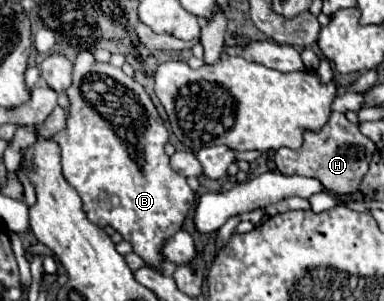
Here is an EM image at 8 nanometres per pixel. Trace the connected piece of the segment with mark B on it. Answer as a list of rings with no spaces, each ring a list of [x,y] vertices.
[[[81,51],[75,59],[73,83],[67,89],[67,97],[71,105],[65,129],[53,135],[53,141],[57,141],[61,147],[65,181],[69,181],[69,185],[79,193],[85,215],[89,221],[93,221],[93,225],[111,225],[123,235],[125,241],[133,245],[133,251],[149,267],[153,267],[157,273],[163,273],[161,245],[165,245],[165,241],[169,241],[169,237],[183,227],[189,211],[195,207],[195,193],[187,185],[187,179],[175,173],[169,165],[169,157],[163,151],[165,143],[169,141],[169,131],[159,117],[157,107],[137,81],[109,63],[93,61],[89,51]]]

